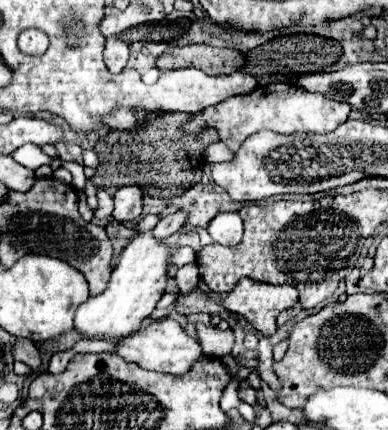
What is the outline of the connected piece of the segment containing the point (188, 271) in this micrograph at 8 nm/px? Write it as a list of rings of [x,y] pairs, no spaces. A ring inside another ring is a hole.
[[[197,264],[181,266],[179,272],[177,272],[177,276],[175,276],[175,282],[177,282],[177,286],[179,286],[179,290],[181,290],[183,296],[191,294],[191,292],[197,288],[197,284],[199,284],[199,270],[197,270]]]

